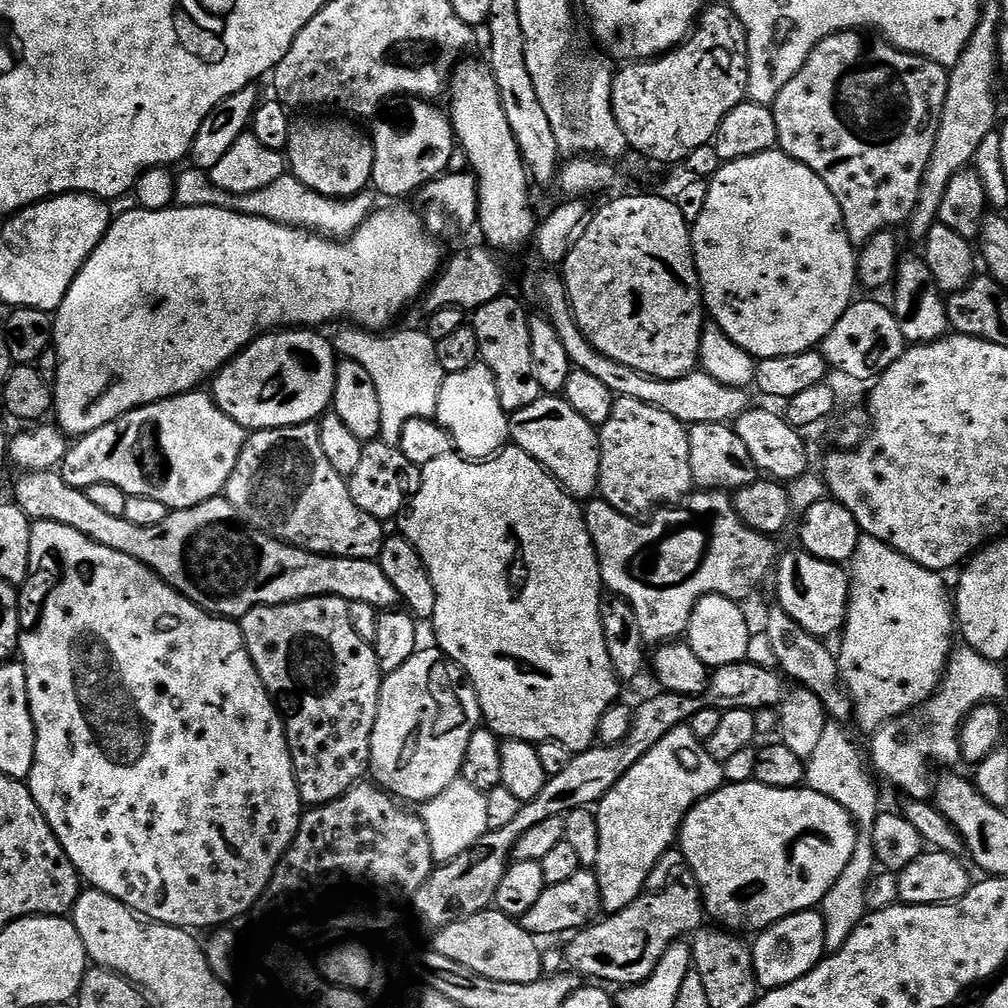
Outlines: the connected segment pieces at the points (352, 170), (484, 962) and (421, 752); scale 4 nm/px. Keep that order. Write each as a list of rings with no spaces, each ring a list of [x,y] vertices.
[[[299,118],[293,119],[292,129],[290,130],[290,138],[288,139],[288,147],[286,149],[286,160],[290,165],[291,175],[297,176],[306,186],[310,186],[310,190],[314,190],[318,194],[323,196],[335,196],[337,198],[343,198],[346,196],[356,196],[359,192],[365,191],[371,185],[372,171],[374,170],[374,146],[370,139],[369,133],[364,132],[360,128],[355,128],[352,123],[344,118],[336,118],[340,120],[299,120]]]
[[[489,910],[463,916],[460,920],[450,922],[445,928],[439,929],[435,936],[434,951],[442,954],[442,958],[450,958],[462,966],[470,966],[470,970],[475,970],[477,974],[494,978],[494,982],[538,982],[544,976],[542,948],[536,945],[539,944],[537,937],[531,936],[513,917],[501,912]]]
[[[435,646],[418,650],[398,670],[387,673],[380,681],[378,718],[374,718],[372,735],[372,759],[370,772],[375,783],[385,792],[401,801],[413,800],[416,806],[442,794],[446,786],[461,779],[462,762],[466,758],[466,746],[470,734],[481,727],[480,703],[464,671],[449,656]]]

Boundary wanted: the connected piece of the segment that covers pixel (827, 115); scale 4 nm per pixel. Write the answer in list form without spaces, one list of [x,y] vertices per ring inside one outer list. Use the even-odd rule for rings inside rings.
[[[860,30],[839,32],[818,42],[818,46],[814,46],[810,58],[806,58],[802,70],[798,70],[798,74],[794,74],[794,78],[790,78],[790,82],[786,82],[786,86],[782,86],[778,98],[770,105],[774,114],[774,122],[778,122],[776,143],[779,151],[802,162],[802,166],[814,170],[814,174],[818,174],[818,178],[822,178],[822,182],[826,182],[830,194],[834,194],[834,198],[842,210],[846,234],[856,246],[865,244],[874,234],[895,229],[897,227],[895,224],[903,225],[911,216],[920,197],[922,178],[926,174],[926,166],[930,162],[930,150],[934,150],[938,122],[942,114],[942,106],[946,102],[949,74],[949,69],[944,68],[938,62],[928,60],[925,56],[915,56],[912,52],[904,52],[887,39],[884,39],[885,41],[871,40],[870,37],[864,35],[868,34]]]

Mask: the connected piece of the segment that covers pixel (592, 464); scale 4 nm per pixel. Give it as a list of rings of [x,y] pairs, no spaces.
[[[541,394],[534,402],[530,402],[530,406],[522,406],[522,410],[511,413],[508,417],[508,439],[515,447],[521,448],[526,454],[530,454],[530,458],[534,458],[534,462],[541,464],[545,472],[550,473],[573,500],[587,502],[597,495],[600,486],[600,433],[597,425],[586,422],[586,418],[582,418],[582,414],[578,414],[578,410],[574,410],[574,406],[570,406],[570,402],[566,402],[563,395]]]

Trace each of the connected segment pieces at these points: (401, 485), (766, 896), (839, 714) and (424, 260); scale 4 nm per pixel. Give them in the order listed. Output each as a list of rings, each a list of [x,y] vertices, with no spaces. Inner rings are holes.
[[[379,438],[369,440],[362,450],[362,459],[354,474],[347,477],[350,498],[358,510],[366,510],[374,519],[389,522],[405,511],[413,492],[420,486],[420,468],[412,461],[413,457],[403,448],[388,444]]]
[[[751,779],[744,784],[725,783],[718,791],[710,793],[704,800],[698,801],[686,814],[684,825],[680,828],[678,848],[679,851],[684,853],[687,867],[692,867],[689,868],[691,875],[695,876],[696,881],[700,884],[707,915],[717,925],[729,930],[742,930],[740,928],[763,930],[790,914],[806,912],[822,904],[824,896],[834,886],[834,882],[838,881],[842,870],[846,869],[847,864],[850,862],[850,856],[854,852],[856,833],[856,822],[853,816],[840,806],[838,802],[834,802],[833,798],[828,798],[825,794],[816,793],[807,786],[799,788],[771,788],[765,784],[758,784],[755,779]]]
[[[773,606],[768,612],[768,621],[763,631],[770,638],[770,647],[774,650],[776,668],[782,670],[789,681],[795,682],[799,687],[809,688],[820,699],[820,705],[828,711],[833,721],[848,722],[853,719],[852,699],[844,679],[840,673],[840,661],[837,653],[827,648],[825,641],[819,636],[810,634],[786,614],[786,610]]]
[[[396,202],[393,208],[377,207],[368,213],[368,217],[350,235],[339,240],[329,238],[318,232],[309,232],[307,228],[292,228],[288,224],[279,224],[266,218],[247,216],[241,212],[231,212],[225,208],[181,208],[173,206],[162,210],[150,210],[137,206],[131,212],[121,212],[113,219],[102,242],[90,254],[80,273],[74,278],[62,306],[58,306],[52,321],[52,343],[54,353],[60,359],[54,376],[54,420],[61,432],[72,438],[79,438],[114,422],[122,414],[144,404],[153,404],[171,396],[180,396],[183,392],[199,389],[200,384],[216,375],[225,364],[234,359],[242,349],[248,347],[257,336],[271,333],[284,326],[320,326],[331,320],[340,320],[349,316],[353,325],[369,330],[384,330],[388,323],[403,310],[407,304],[425,295],[426,289],[436,279],[441,267],[440,244],[435,235],[430,234],[415,207],[407,208],[407,203]]]

